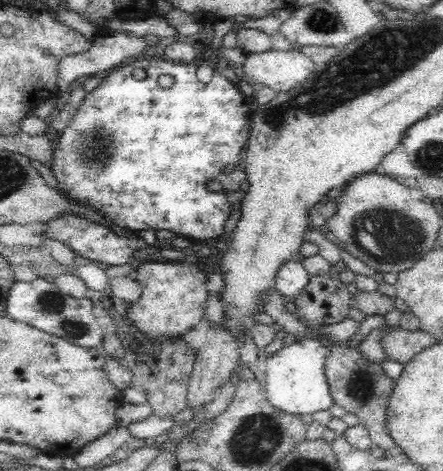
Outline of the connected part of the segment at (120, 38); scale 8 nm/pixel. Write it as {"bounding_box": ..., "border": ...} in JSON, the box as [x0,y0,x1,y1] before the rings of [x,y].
{"bounding_box":[58,31,148,93],"border":[[[123,31],[100,36],[84,54],[66,56],[58,64],[58,93],[70,90],[71,84],[77,79],[99,76],[109,69],[117,68],[128,58],[142,55],[148,48],[144,37],[130,36]]]}

